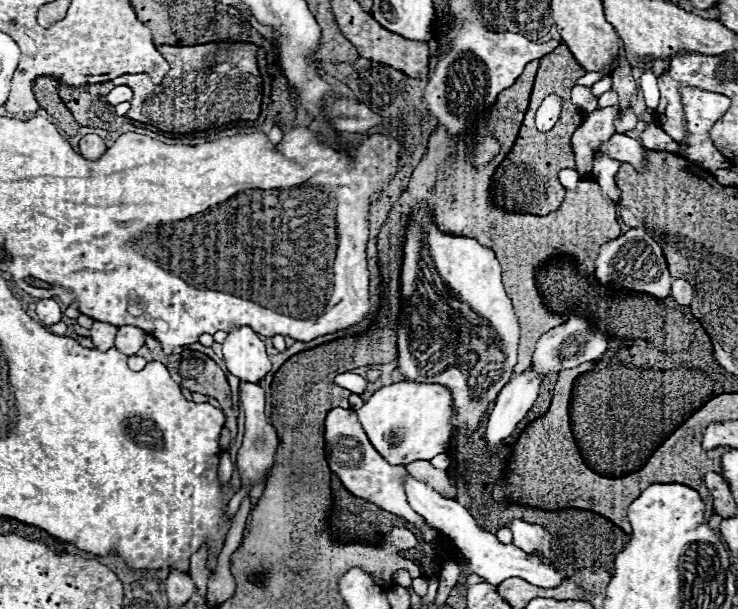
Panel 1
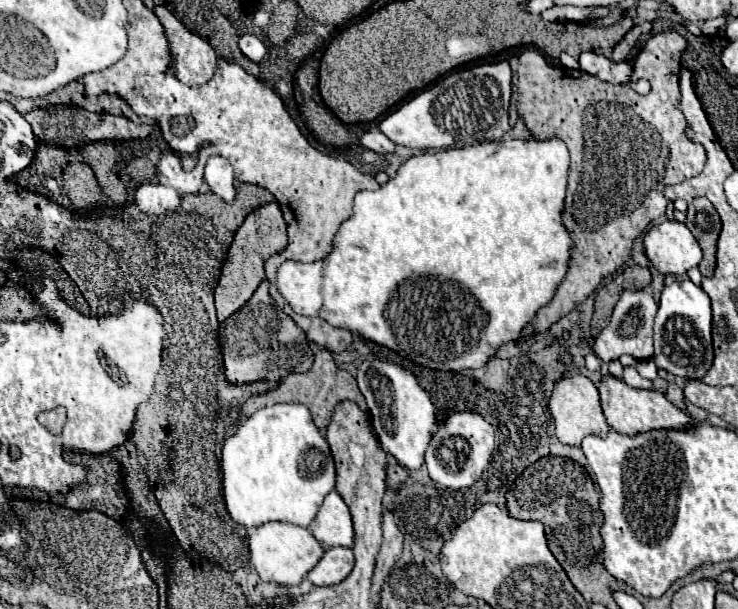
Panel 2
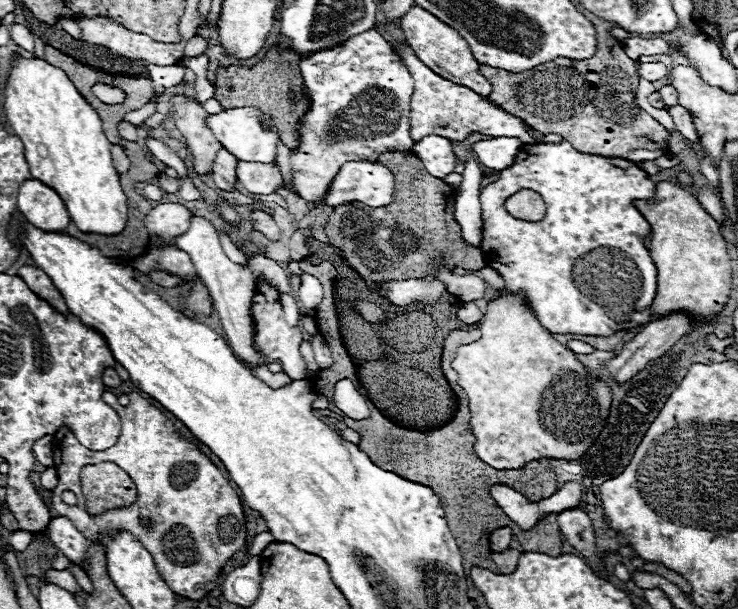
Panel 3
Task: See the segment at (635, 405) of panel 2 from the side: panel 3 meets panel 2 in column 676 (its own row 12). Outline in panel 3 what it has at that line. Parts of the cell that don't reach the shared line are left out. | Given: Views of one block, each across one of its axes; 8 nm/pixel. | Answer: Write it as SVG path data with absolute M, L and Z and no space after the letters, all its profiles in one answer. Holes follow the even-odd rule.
M420 6L410 8L402 18L400 18L400 26L404 30L406 42L410 44L410 48L414 50L414 54L438 76L444 76L446 80L452 80L454 84L462 84L466 88L472 88L476 94L480 96L488 96L492 92L492 84L480 74L480 64L474 60L466 40L448 24L444 24L442 20L438 20L436 16L432 16L430 12L422 10Z

